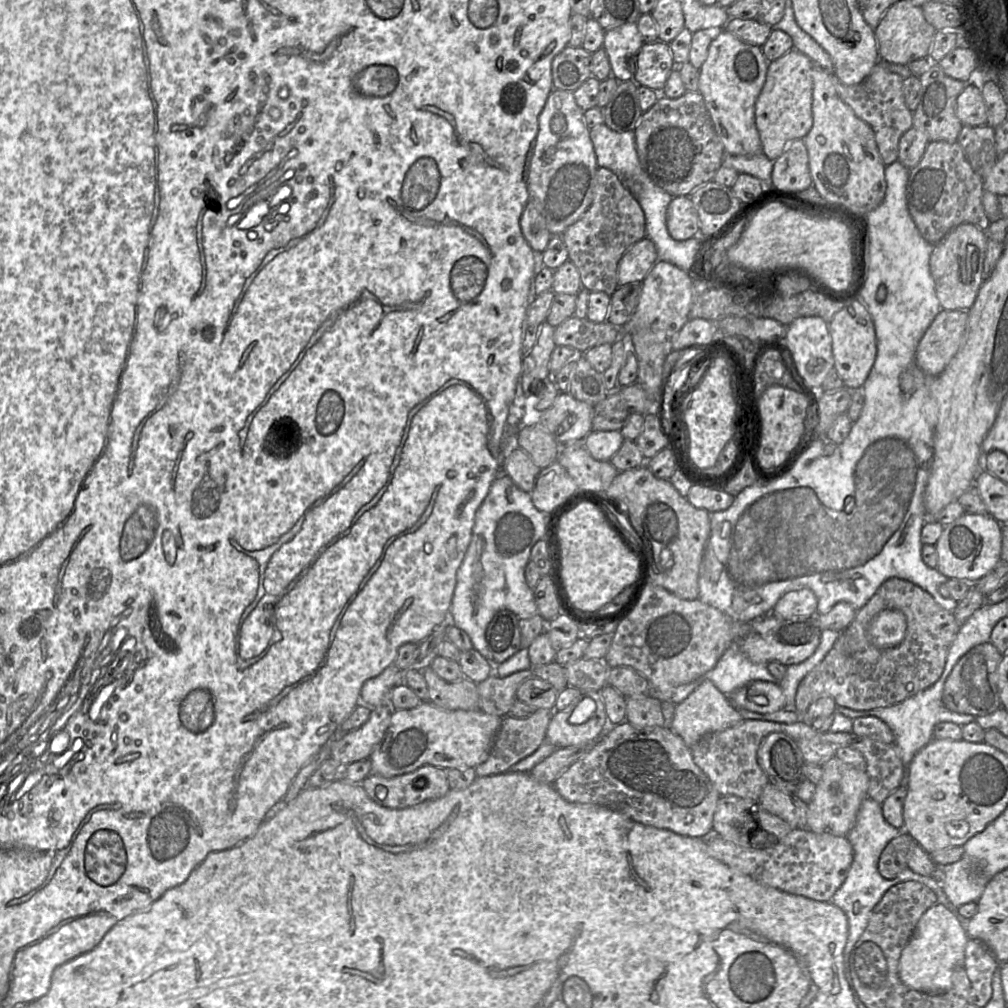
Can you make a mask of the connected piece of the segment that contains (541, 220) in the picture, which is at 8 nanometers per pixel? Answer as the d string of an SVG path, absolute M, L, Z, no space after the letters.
M529 200L520 218L521 232L535 253L543 253L552 237L547 229L544 216L536 208L533 201Z

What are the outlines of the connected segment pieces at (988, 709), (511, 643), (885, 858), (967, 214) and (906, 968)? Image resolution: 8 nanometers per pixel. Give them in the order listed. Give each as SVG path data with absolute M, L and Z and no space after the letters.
M990 641L975 646L962 656L945 681L942 695L945 707L974 717L991 714L1002 707L997 689L997 667L1002 656Z
M500 610L488 624L486 641L493 665L500 665L522 649L519 620L510 610Z
M905 831L891 840L882 851L878 862L878 871L882 877L893 879L906 869L907 854L916 843L915 839Z
M931 141L919 164L910 169L907 205L921 236L935 245L963 223L988 229L991 222L982 204L983 192L983 178L973 170L958 142Z
M936 903L931 906L919 919L915 930L902 950L898 974L902 983L912 989L929 994L942 994L952 986L952 974L960 966L964 966L965 948L969 936L966 928L962 925L953 909L943 903Z

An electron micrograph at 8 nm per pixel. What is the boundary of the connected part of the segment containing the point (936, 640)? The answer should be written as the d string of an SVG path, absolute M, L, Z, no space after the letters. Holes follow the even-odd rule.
M897 577L888 578L860 609L852 623L827 653L800 682L795 712L800 716L812 702L831 697L837 707L871 710L902 702L934 684L941 676L948 651L960 630L952 611L943 609L927 591ZM886 609L900 610L906 616L906 634L896 647L878 648L868 641L867 630L877 614Z

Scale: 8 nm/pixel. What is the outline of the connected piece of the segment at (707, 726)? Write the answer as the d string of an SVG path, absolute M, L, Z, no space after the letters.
M704 680L686 700L676 705L674 716L667 726L691 749L703 736L723 731L742 720L729 697L720 692L711 681Z

